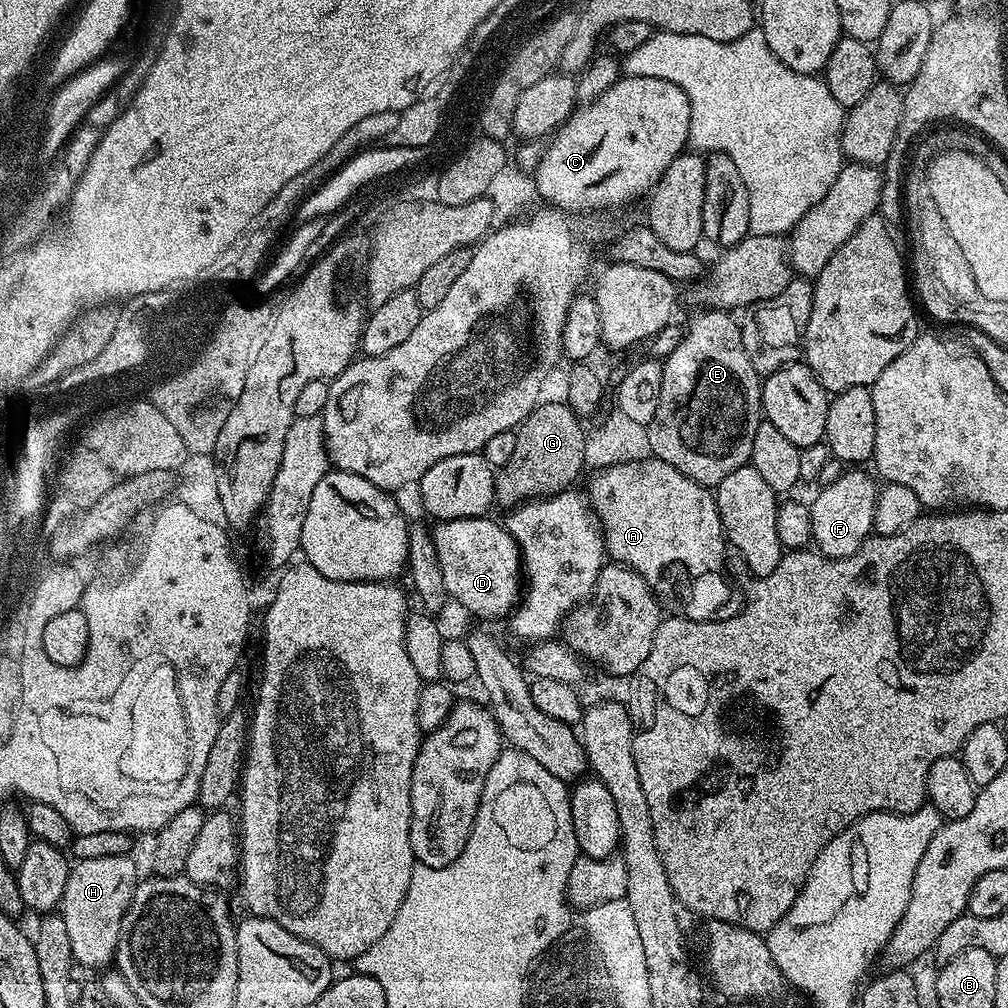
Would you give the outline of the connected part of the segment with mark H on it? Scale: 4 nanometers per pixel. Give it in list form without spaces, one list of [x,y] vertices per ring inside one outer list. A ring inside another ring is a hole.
[[[131,855],[103,856],[77,860],[71,865],[65,894],[58,915],[65,920],[67,937],[77,965],[104,970],[116,959],[116,947],[122,930],[122,918],[138,883],[136,864]]]

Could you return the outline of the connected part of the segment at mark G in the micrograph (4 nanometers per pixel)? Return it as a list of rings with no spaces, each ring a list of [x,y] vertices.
[[[541,402],[524,420],[519,428],[515,429],[518,438],[514,455],[510,462],[502,466],[496,473],[496,498],[495,503],[501,504],[504,510],[511,510],[521,504],[527,504],[529,500],[538,500],[545,496],[556,496],[560,492],[567,492],[572,484],[580,476],[580,471],[585,471],[584,441],[586,428],[583,428],[581,417],[577,416],[567,403],[547,404]]]

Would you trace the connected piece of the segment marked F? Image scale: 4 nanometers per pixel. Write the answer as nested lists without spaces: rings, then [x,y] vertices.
[[[844,470],[836,481],[825,484],[821,492],[810,500],[812,509],[812,538],[815,551],[830,560],[841,560],[854,554],[862,542],[873,535],[874,510],[876,509],[875,484],[864,470]]]

